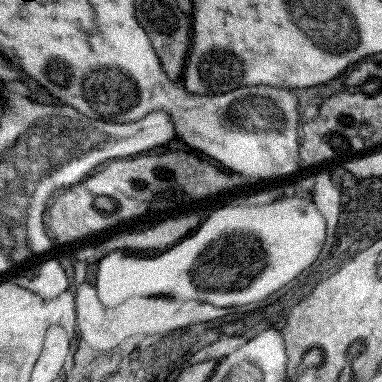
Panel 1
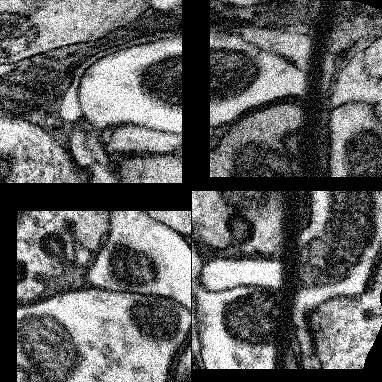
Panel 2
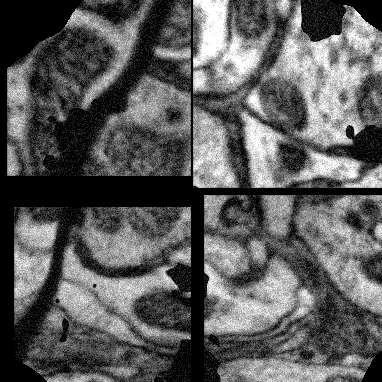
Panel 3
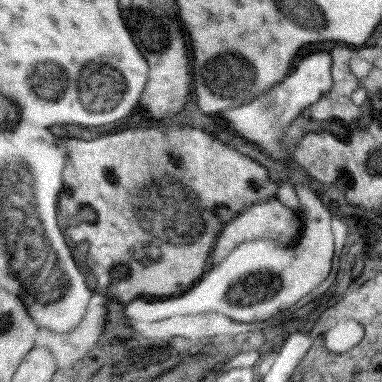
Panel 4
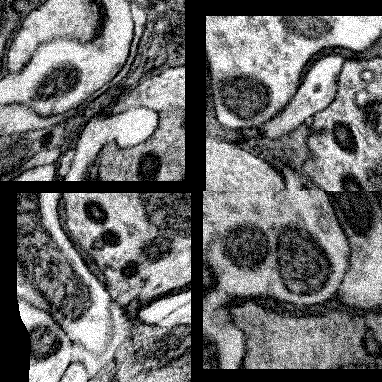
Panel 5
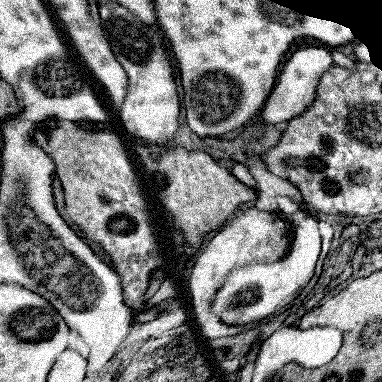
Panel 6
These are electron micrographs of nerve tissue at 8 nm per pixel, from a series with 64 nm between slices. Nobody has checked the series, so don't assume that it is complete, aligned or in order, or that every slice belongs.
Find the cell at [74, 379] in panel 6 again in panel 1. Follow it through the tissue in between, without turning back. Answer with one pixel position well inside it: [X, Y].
[57, 345]

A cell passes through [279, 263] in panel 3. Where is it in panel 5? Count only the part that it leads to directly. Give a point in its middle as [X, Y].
[64, 75]

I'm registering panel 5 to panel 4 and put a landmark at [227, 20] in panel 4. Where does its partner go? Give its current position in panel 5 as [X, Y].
[243, 44]

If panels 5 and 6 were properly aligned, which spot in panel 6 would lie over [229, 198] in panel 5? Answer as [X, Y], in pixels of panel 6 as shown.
[40, 27]

